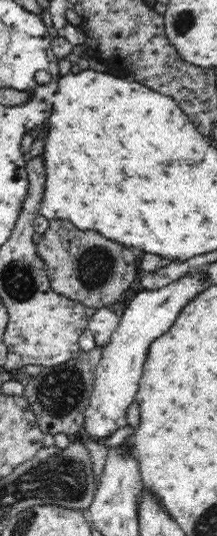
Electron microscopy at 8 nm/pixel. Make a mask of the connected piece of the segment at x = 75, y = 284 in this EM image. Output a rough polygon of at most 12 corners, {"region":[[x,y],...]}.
{"region":[[54,219],[36,245],[52,289],[94,309],[136,282],[140,256]]}

